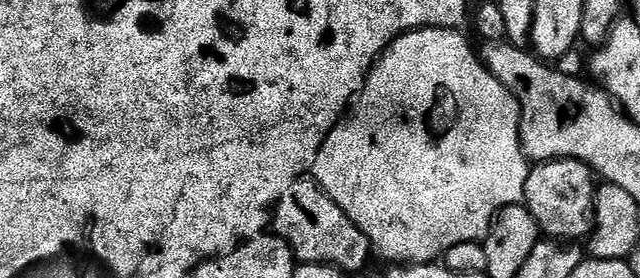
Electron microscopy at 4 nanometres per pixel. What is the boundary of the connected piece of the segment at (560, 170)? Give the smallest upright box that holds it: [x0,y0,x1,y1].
[523,158,596,240]

